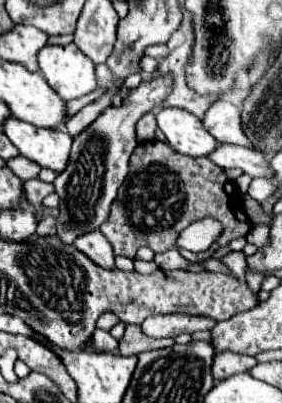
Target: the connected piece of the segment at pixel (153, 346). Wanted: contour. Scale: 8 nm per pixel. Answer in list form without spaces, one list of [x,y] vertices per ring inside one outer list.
[[[126,326],[126,332],[119,341],[119,352],[123,356],[138,356],[142,352],[148,350],[158,350],[158,348],[166,348],[172,346],[174,340],[172,338],[162,338],[162,340],[148,340],[148,336],[144,336],[140,332],[140,326]]]

